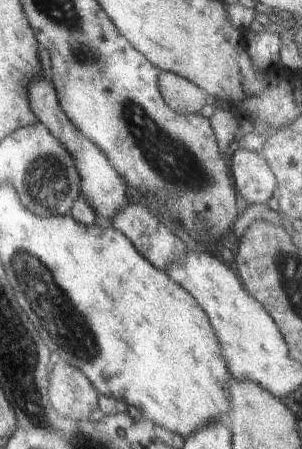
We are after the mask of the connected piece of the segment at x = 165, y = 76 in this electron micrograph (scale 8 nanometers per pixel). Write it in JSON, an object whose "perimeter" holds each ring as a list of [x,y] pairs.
{"perimeter":[[[161,71],[157,83],[164,103],[179,114],[201,113],[209,101],[206,95],[193,82],[174,74]]]}

